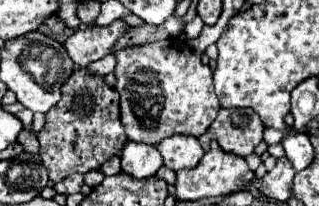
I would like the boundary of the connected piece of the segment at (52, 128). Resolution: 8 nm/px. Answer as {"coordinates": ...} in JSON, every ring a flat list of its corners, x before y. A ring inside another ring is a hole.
{"coordinates":[[75,66,71,78,63,84,61,94,59,104,45,114,45,126,37,134,41,144,39,156,49,170,51,182,59,182,75,172,87,174,97,170,127,144,127,136,119,120,119,94,105,84,103,76]]}

